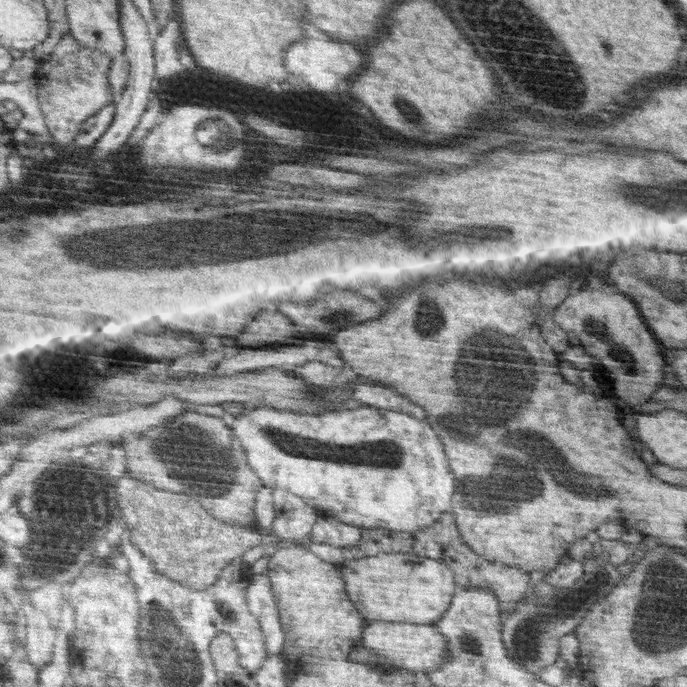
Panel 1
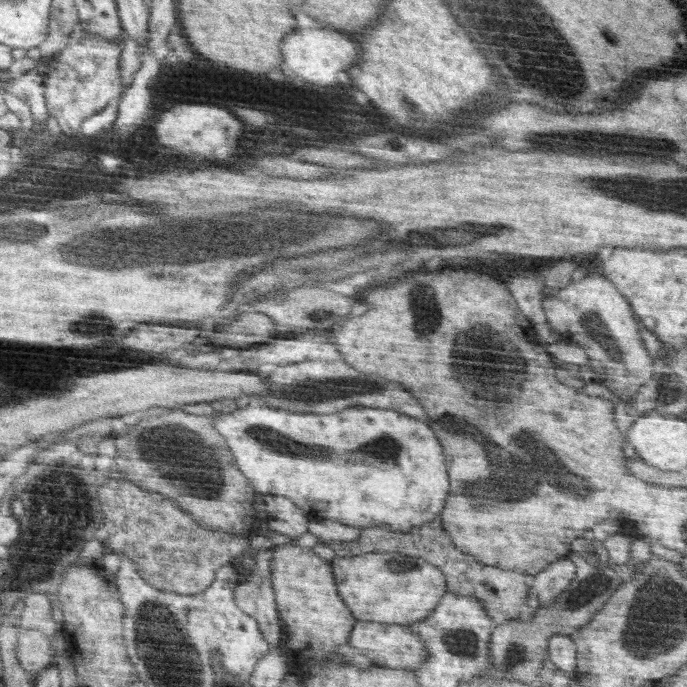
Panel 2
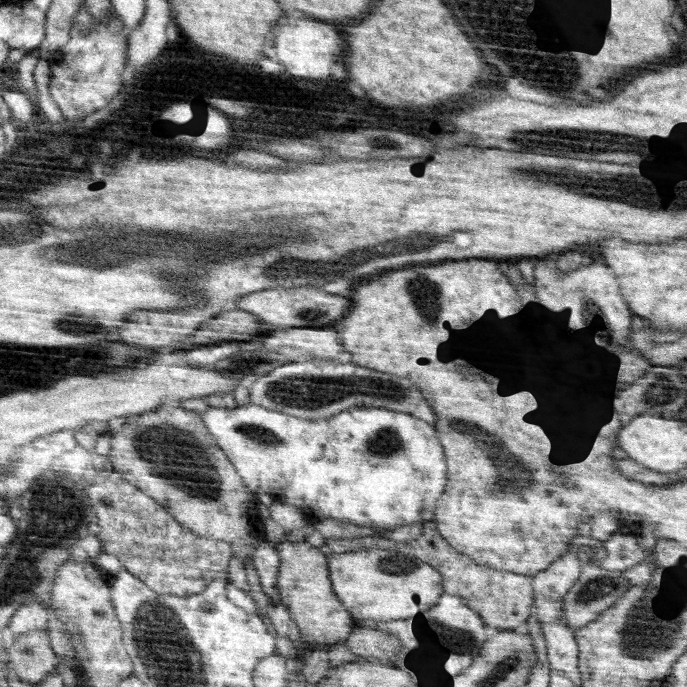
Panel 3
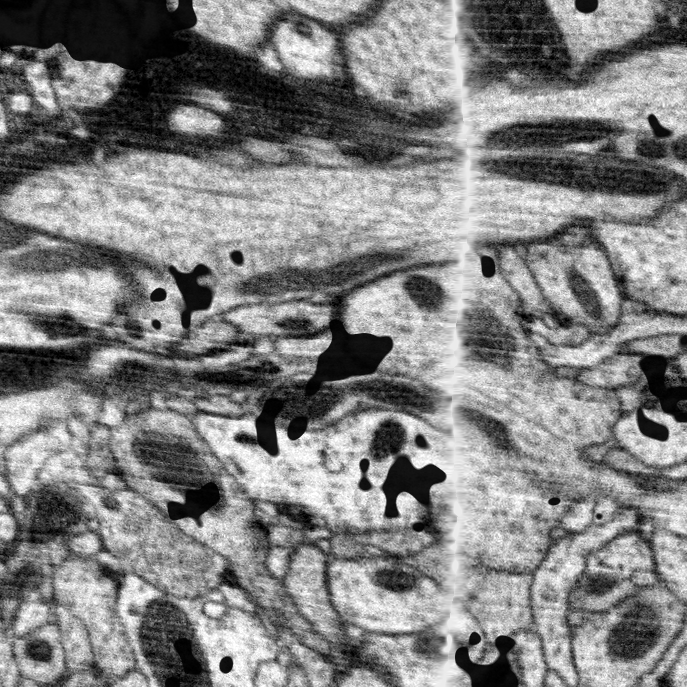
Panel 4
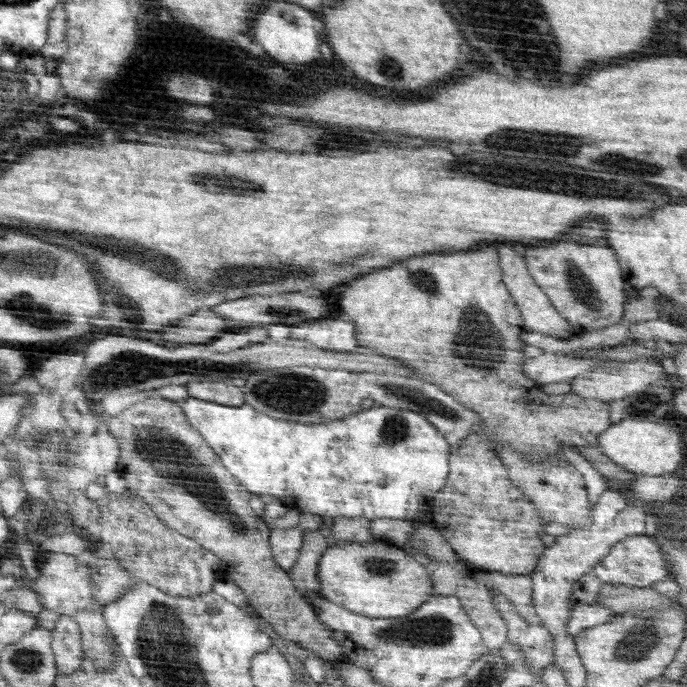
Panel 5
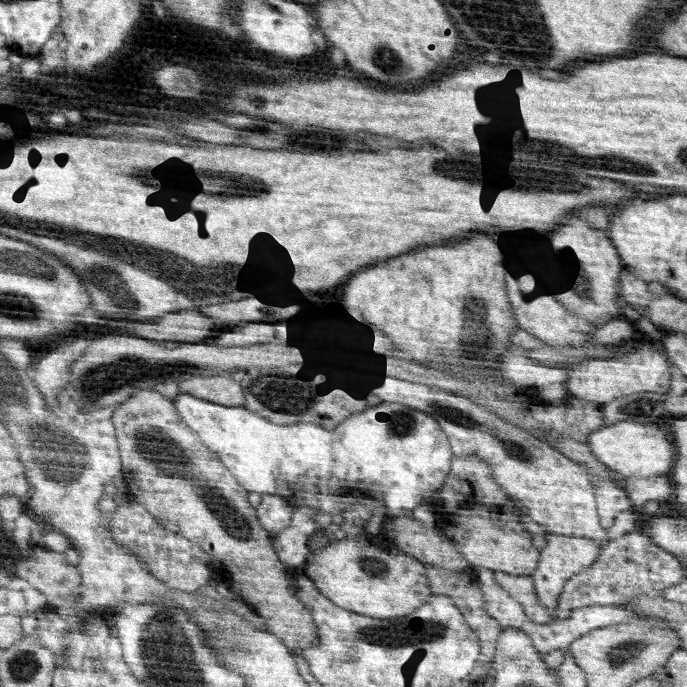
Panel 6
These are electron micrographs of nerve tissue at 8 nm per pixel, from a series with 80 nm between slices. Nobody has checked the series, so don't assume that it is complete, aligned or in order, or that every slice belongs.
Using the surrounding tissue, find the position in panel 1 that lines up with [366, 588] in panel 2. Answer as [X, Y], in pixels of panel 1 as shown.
[372, 587]

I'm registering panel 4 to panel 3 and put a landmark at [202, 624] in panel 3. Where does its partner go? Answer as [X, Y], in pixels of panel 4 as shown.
[205, 625]

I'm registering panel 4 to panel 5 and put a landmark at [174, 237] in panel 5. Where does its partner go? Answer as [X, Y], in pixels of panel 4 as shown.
[172, 244]

